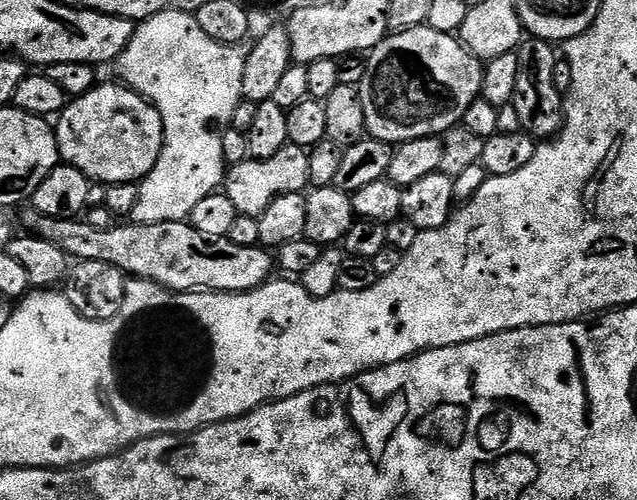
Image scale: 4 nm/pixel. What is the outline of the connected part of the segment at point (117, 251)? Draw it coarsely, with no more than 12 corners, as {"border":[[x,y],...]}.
{"border":[[20,211],[70,259],[174,292],[245,294],[275,274],[258,244],[188,221],[91,228]]}

